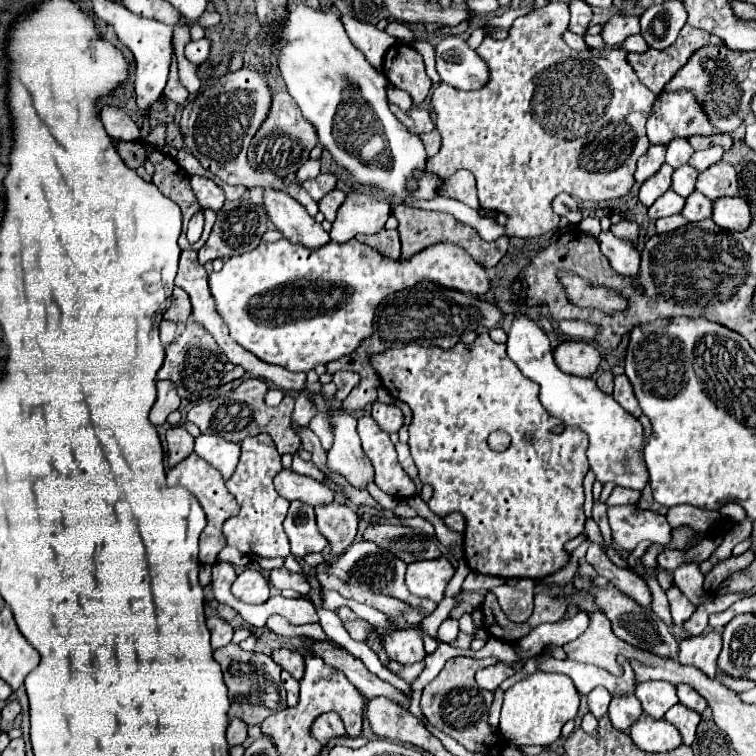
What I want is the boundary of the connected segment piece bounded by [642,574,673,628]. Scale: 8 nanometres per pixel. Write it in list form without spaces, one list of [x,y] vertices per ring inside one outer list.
[[[645,574],[642,578],[646,580],[650,592],[652,592],[652,611],[655,612],[655,614],[660,617],[669,628],[672,628],[673,621],[665,591],[660,587],[653,574]]]

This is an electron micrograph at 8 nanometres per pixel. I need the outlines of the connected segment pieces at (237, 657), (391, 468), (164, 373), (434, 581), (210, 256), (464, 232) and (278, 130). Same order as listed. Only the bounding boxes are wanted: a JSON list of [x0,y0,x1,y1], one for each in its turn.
[[214,644,286,724],[358,416,416,500],[158,322,244,402],[406,556,454,602],[198,200,268,264],[392,204,508,270],[248,90,318,180]]

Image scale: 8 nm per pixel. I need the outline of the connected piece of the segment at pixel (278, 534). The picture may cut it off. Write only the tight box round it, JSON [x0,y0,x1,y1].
[222,434,290,558]

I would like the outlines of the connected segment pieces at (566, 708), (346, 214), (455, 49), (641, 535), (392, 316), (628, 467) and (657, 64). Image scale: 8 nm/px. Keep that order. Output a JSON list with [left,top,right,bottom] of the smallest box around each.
[[500,670,580,746],[330,192,390,242],[436,36,488,90],[608,504,670,554],[326,280,500,412],[506,280,648,488],[628,24,724,94]]

